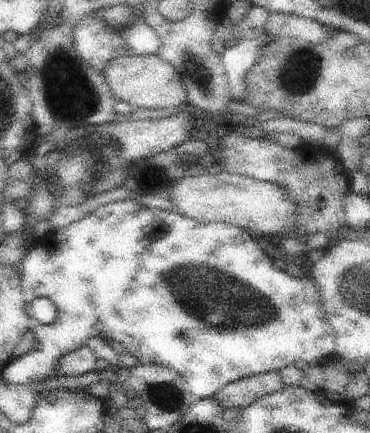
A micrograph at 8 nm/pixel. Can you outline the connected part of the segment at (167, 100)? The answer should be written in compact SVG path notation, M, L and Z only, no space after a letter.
M130 53L112 59L105 69L105 80L117 100L140 107L167 109L168 107L188 108L188 95L181 75L176 68L156 55Z

